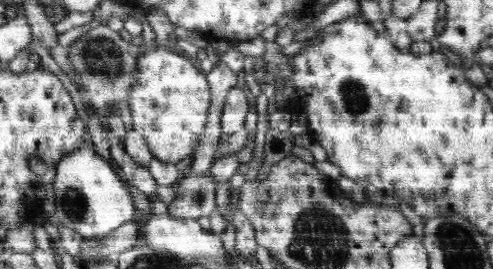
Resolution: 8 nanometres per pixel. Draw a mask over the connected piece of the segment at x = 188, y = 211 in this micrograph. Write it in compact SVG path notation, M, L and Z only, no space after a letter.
M210 171L205 175L188 175L179 180L175 185L176 198L168 205L167 214L175 218L191 218L197 220L199 217L208 217L215 211L215 179Z

